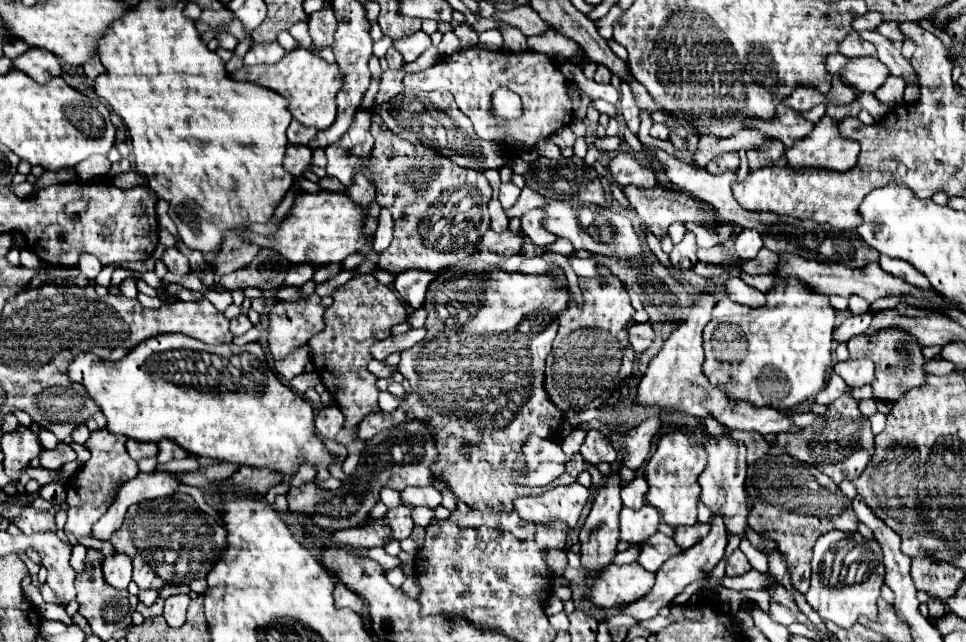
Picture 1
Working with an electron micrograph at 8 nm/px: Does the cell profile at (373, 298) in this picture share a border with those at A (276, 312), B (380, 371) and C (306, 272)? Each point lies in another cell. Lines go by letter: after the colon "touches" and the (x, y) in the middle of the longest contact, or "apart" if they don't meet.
A: touches (322, 329)
B: touches (369, 370)
C: apart

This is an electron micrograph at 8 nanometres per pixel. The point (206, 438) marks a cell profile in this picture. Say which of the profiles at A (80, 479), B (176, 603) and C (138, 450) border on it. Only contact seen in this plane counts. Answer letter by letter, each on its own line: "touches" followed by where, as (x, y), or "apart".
A: touches (116, 434)
B: apart
C: touches (142, 441)

